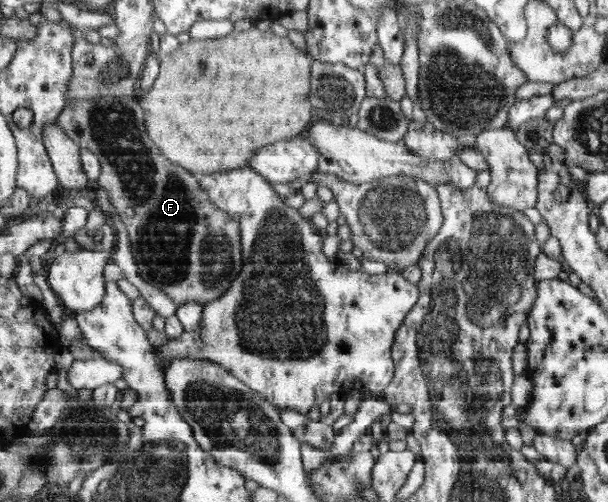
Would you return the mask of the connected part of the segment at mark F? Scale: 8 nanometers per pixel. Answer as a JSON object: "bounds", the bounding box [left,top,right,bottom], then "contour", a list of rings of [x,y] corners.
{"bounds":[57,93,244,305],"contour":[[[110,93],[110,95],[96,96],[94,98],[72,100],[72,102],[67,103],[57,121],[58,126],[60,126],[70,138],[74,139],[81,148],[92,149],[103,163],[103,173],[100,175],[100,178],[97,179],[98,188],[107,190],[112,205],[114,205],[117,213],[120,215],[121,221],[125,224],[131,240],[131,251],[134,262],[136,266],[138,266],[138,269],[140,269],[140,275],[142,275],[148,283],[156,285],[158,289],[162,289],[164,293],[168,293],[178,305],[187,304],[189,301],[206,304],[219,300],[220,297],[224,296],[224,293],[231,288],[236,277],[242,273],[242,268],[244,267],[243,238],[240,233],[240,223],[235,221],[226,211],[223,211],[211,201],[208,193],[201,186],[199,177],[181,165],[176,165],[166,154],[162,153],[162,150],[158,148],[156,142],[151,138],[151,134],[148,133],[146,110],[144,110],[138,96]]]}

